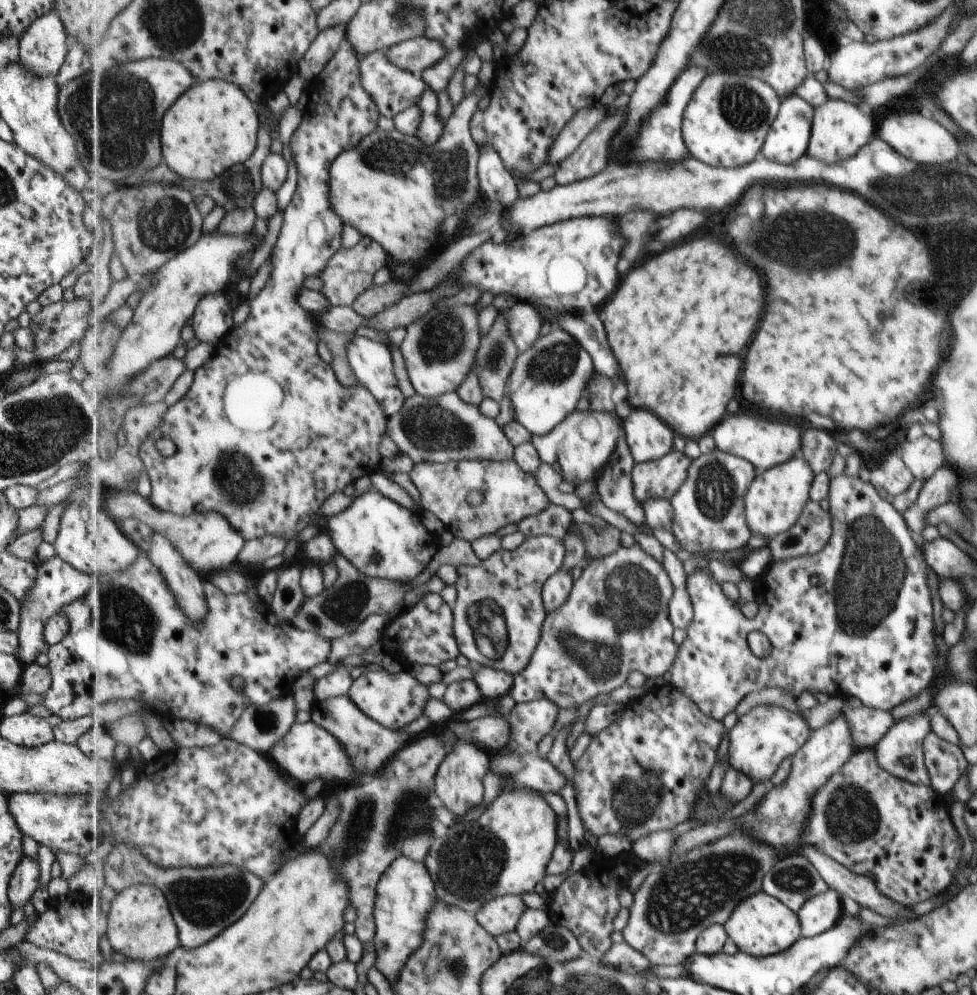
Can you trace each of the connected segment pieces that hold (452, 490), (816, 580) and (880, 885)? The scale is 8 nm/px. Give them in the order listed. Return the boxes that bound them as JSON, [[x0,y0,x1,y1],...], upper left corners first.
[[409,460,553,543],[671,474,937,721],[802,748,961,907]]

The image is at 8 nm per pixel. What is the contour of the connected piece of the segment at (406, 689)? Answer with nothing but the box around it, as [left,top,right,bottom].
[349,670,430,730]

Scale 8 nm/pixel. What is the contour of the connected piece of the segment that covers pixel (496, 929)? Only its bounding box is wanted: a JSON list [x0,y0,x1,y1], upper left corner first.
[476,895,527,937]

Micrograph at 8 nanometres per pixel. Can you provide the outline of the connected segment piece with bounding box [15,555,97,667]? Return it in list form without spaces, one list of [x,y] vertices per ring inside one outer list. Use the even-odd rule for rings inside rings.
[[[56,555],[47,560],[41,560],[35,565],[35,582],[33,582],[31,590],[19,601],[19,625],[15,633],[18,639],[18,652],[15,656],[23,667],[33,663],[37,655],[45,652],[47,648],[45,640],[43,640],[43,624],[51,616],[57,614],[63,606],[83,597],[83,594],[86,594],[87,590],[97,583],[95,578],[78,572]]]

